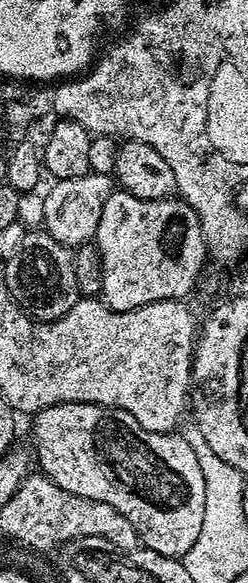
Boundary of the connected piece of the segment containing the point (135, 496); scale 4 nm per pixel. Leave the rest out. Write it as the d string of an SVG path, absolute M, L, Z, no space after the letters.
M80 401L43 409L34 414L33 421L38 468L57 487L87 499L97 499L97 503L117 507L117 511L121 511L121 515L133 523L140 542L161 555L181 559L191 550L193 543L197 543L201 523L205 523L205 475L201 475L201 463L197 463L193 447L189 447L178 432L145 431L145 427L141 427L141 423L137 423L137 419L125 411Z

